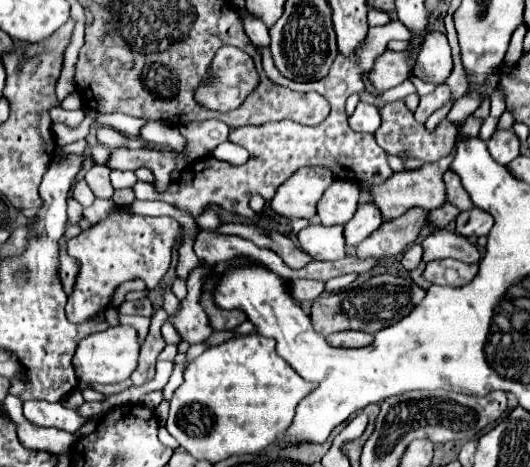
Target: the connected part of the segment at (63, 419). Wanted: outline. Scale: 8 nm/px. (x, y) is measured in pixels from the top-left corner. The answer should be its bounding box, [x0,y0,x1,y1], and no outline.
[23,400,91,434]

